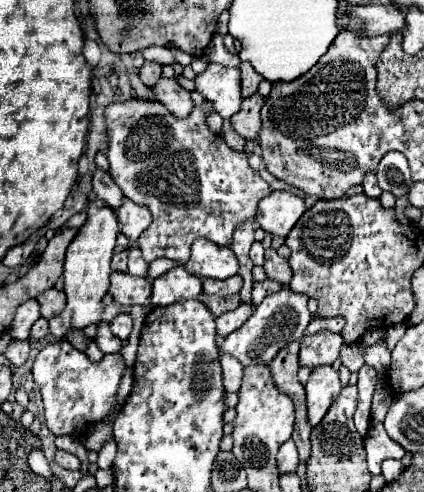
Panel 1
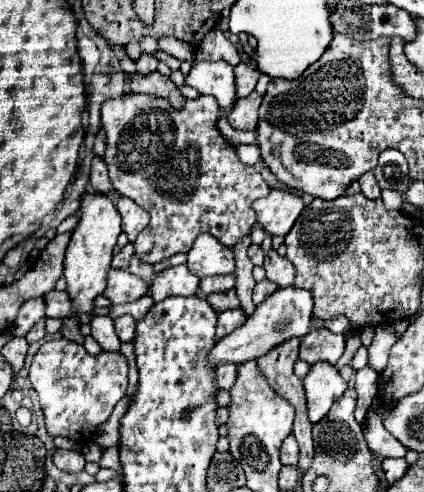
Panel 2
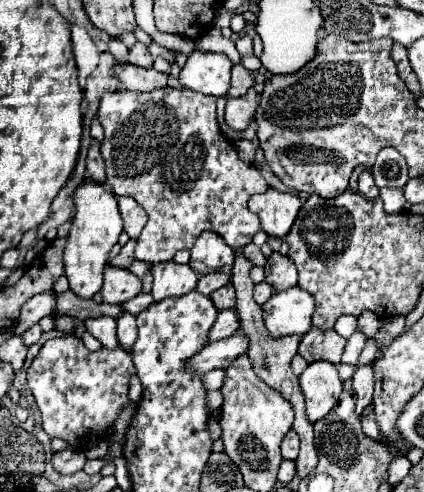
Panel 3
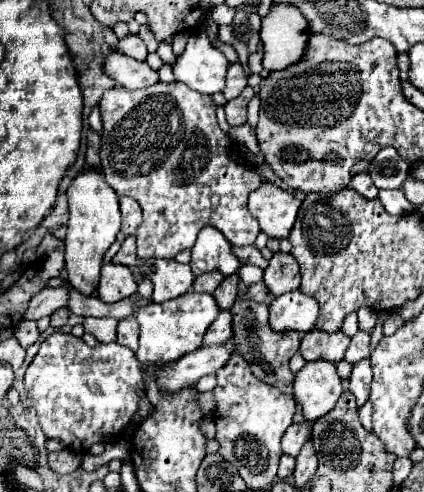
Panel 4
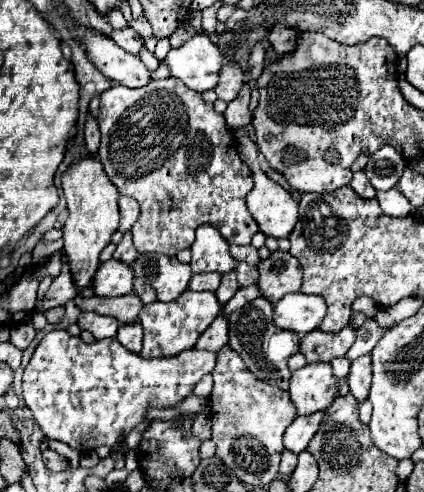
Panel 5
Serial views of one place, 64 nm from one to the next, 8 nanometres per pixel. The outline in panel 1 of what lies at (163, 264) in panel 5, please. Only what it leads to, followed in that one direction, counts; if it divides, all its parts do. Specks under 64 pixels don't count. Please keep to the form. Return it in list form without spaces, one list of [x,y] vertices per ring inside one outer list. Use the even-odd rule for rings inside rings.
[[[176,266],[152,282],[150,300],[154,306],[160,306],[160,304],[166,306],[176,300],[198,298],[200,292],[202,292],[202,280],[188,274],[184,266]]]

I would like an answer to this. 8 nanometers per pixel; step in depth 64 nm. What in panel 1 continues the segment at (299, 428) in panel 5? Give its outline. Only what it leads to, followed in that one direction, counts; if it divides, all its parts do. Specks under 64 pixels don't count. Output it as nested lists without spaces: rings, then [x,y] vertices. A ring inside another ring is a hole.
[[[292,438],[280,446],[280,452],[278,452],[276,460],[278,460],[280,474],[296,472],[296,468],[298,468],[298,450],[296,450],[296,444],[294,444]]]

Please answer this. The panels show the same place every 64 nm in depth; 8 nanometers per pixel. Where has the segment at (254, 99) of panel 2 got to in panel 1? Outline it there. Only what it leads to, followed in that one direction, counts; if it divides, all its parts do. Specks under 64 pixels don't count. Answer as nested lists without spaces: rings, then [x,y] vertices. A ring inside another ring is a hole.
[[[256,92],[250,98],[242,100],[242,108],[240,112],[236,112],[230,118],[232,128],[242,136],[242,138],[256,138],[258,130],[260,130],[260,108],[264,104],[264,98]]]

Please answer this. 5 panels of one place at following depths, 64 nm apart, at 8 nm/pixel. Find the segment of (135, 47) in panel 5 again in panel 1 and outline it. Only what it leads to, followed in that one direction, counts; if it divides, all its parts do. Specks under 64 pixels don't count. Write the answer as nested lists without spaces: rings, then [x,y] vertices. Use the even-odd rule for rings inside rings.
[[[146,60],[144,66],[140,68],[140,80],[146,86],[152,86],[160,78],[160,74],[162,74],[162,66],[156,64],[156,62],[150,62],[150,60]]]

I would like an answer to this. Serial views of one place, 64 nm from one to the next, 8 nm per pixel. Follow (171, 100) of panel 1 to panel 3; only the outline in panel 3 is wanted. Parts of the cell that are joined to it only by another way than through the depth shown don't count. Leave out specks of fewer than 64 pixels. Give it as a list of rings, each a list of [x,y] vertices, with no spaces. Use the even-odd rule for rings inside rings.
[[[114,64],[114,76],[124,84],[126,90],[150,92],[154,88],[168,86],[166,76],[154,68],[140,68],[134,64]]]

